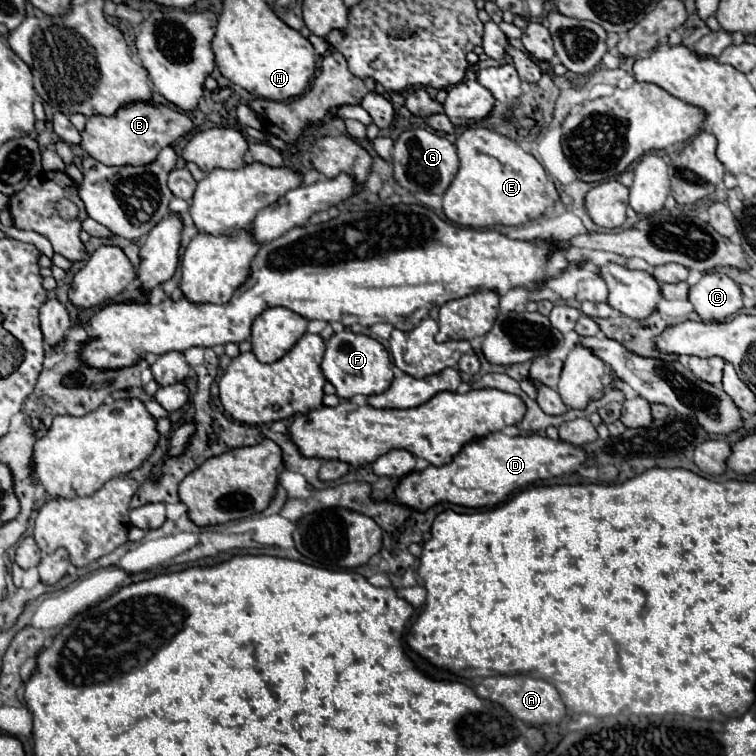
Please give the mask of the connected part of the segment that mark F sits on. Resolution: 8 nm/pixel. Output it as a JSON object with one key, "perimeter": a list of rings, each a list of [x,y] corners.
{"perimeter":[[[350,329],[332,335],[325,342],[326,350],[322,371],[324,376],[334,387],[336,395],[342,399],[350,399],[354,395],[376,395],[390,387],[392,383],[392,361],[388,351],[368,335],[356,335]]]}

